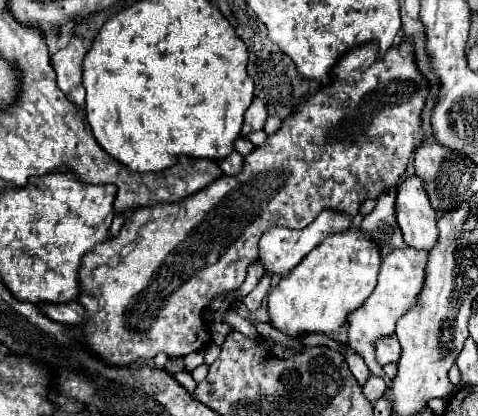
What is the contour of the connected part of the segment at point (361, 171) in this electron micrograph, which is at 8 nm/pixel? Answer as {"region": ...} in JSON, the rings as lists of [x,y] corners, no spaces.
{"region":[[[372,42],[368,46],[360,46],[360,48],[344,54],[344,58],[340,58],[340,66],[336,66],[332,84],[326,88],[320,88],[318,94],[304,98],[304,102],[300,102],[296,114],[292,118],[286,118],[282,122],[282,128],[276,134],[272,134],[264,146],[258,146],[252,154],[248,154],[244,158],[244,168],[238,176],[220,176],[216,182],[212,182],[212,186],[206,186],[204,190],[184,198],[178,204],[174,202],[174,204],[160,204],[160,206],[148,206],[144,210],[136,210],[136,214],[130,214],[130,218],[124,222],[118,238],[104,242],[104,246],[96,246],[96,250],[92,250],[88,256],[84,256],[84,262],[80,266],[78,302],[88,312],[88,320],[82,326],[82,330],[86,332],[88,348],[94,354],[98,354],[102,360],[106,360],[110,364],[118,364],[118,366],[132,366],[142,360],[152,360],[158,352],[166,352],[170,358],[176,358],[176,356],[188,356],[190,352],[196,352],[196,350],[204,350],[206,344],[210,342],[210,332],[204,322],[206,306],[220,292],[236,290],[242,286],[242,282],[246,278],[248,264],[258,258],[258,240],[268,226],[306,228],[308,224],[314,222],[314,218],[320,214],[320,210],[324,210],[324,206],[334,206],[338,210],[344,210],[346,214],[356,216],[360,210],[360,204],[364,200],[376,198],[376,196],[380,196],[380,190],[396,186],[398,178],[404,174],[404,170],[408,166],[408,160],[410,160],[412,150],[416,148],[416,142],[420,142],[420,138],[422,138],[420,112],[422,112],[426,96],[428,96],[428,82],[416,70],[412,50],[408,50],[408,46],[394,46],[392,50],[388,50],[388,56],[384,56],[384,58],[380,58],[376,54],[376,46],[372,46]]]}

